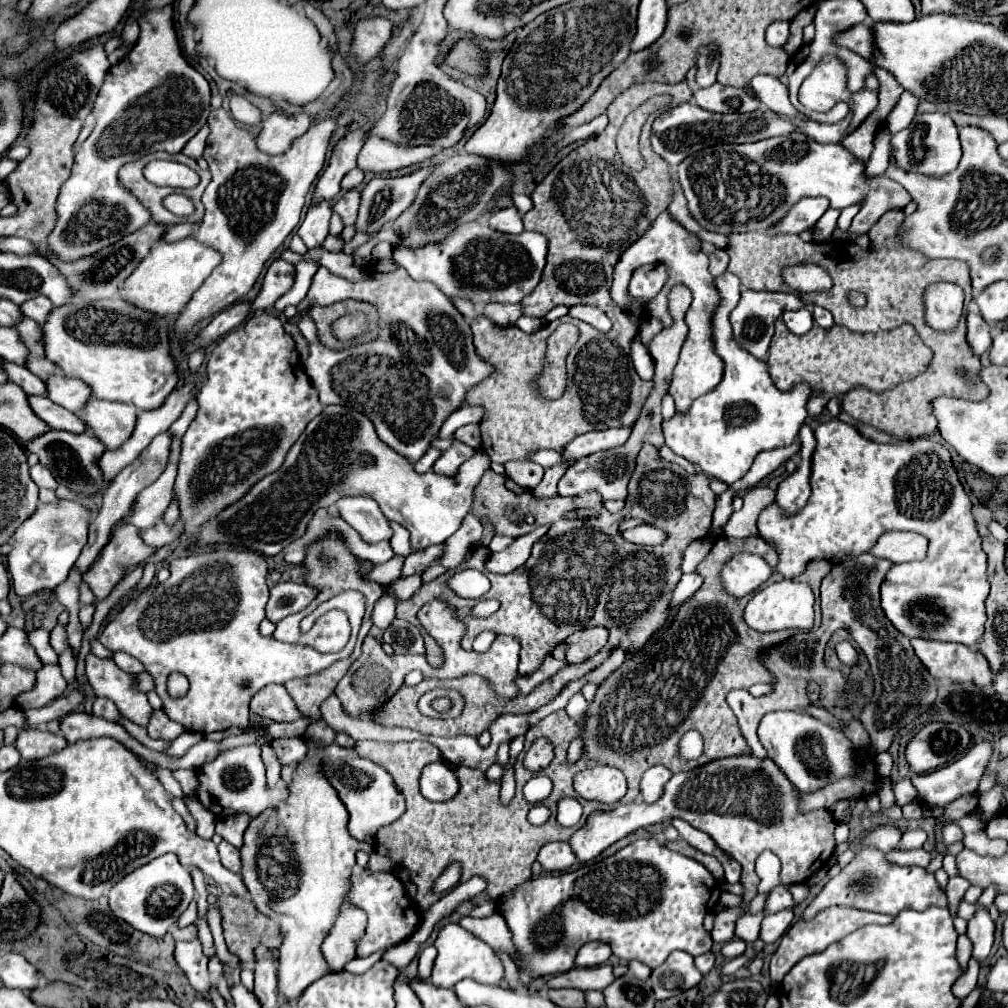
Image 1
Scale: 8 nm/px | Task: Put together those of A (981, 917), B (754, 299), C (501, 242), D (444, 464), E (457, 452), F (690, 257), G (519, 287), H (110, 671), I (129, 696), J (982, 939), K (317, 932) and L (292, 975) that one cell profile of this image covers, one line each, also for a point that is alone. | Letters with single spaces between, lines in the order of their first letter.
A J
B
C G
D E
F
H I
K L

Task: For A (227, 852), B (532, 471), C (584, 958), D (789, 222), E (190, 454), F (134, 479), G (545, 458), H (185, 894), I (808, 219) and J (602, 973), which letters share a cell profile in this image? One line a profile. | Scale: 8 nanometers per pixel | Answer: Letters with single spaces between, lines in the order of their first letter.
A
B
C
D I
E
F
G
H
J

